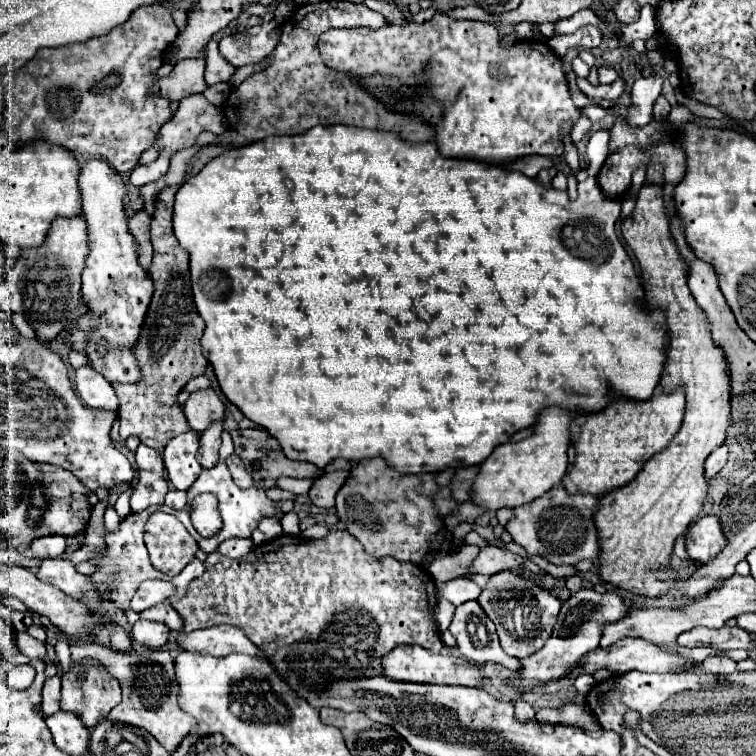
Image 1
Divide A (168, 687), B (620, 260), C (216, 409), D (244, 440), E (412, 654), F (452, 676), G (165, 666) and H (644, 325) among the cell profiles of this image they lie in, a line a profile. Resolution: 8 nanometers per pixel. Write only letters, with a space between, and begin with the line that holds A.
A G
B H
C
D
E F

